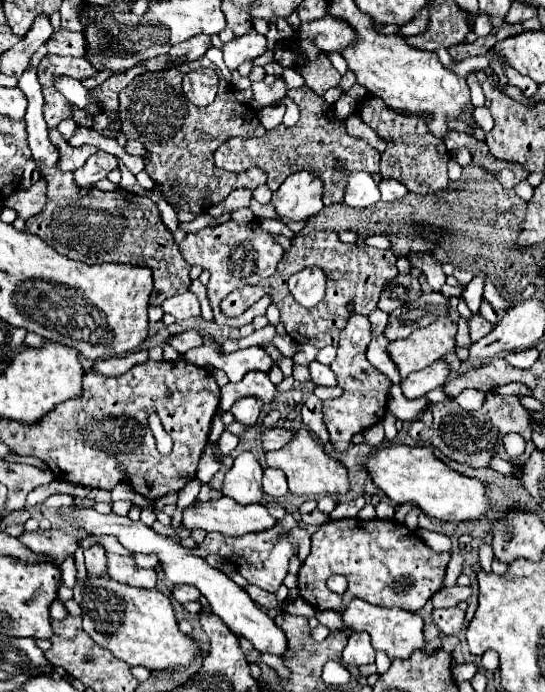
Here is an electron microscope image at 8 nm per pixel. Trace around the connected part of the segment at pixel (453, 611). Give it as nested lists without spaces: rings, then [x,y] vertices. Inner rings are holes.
[[[459,607],[449,609],[435,609],[433,611],[433,625],[437,625],[445,635],[457,635],[463,627],[465,613]]]

